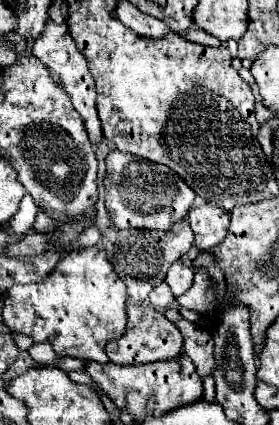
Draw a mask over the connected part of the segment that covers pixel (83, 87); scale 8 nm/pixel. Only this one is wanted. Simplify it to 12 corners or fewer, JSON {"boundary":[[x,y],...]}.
{"boundary":[[46,22],[32,54],[48,66],[102,142],[96,88],[66,26]]}

